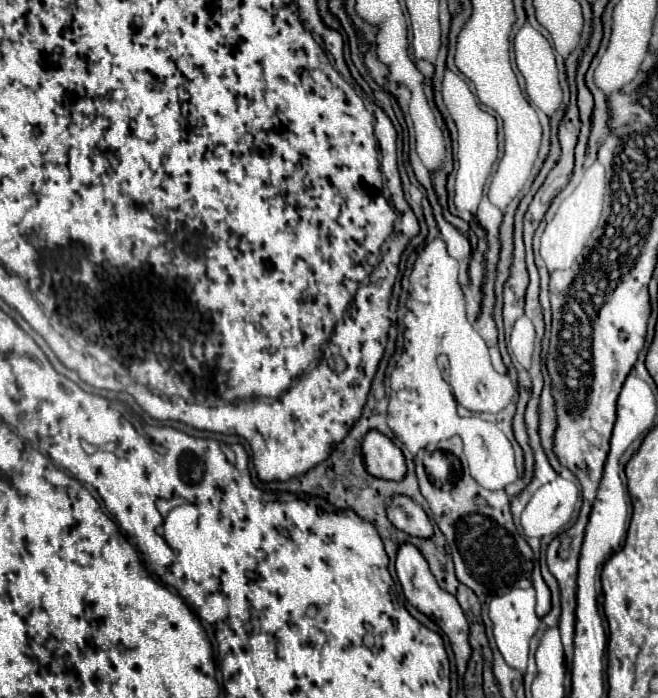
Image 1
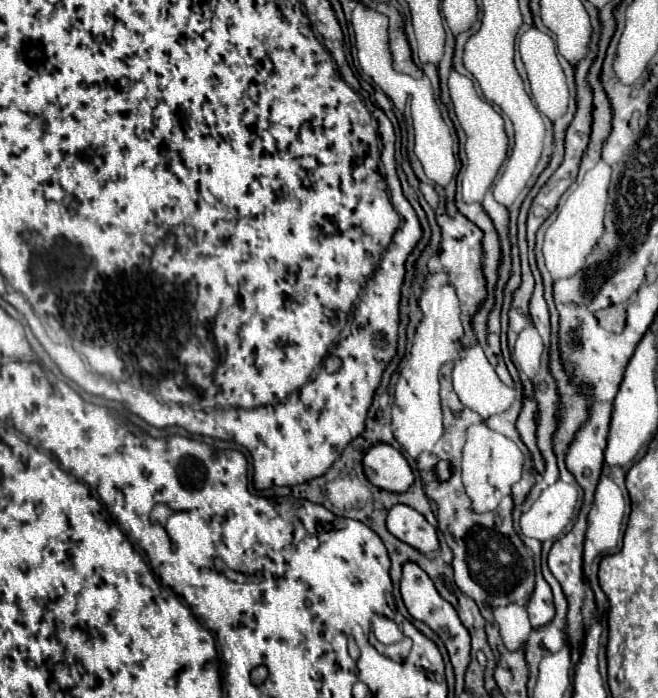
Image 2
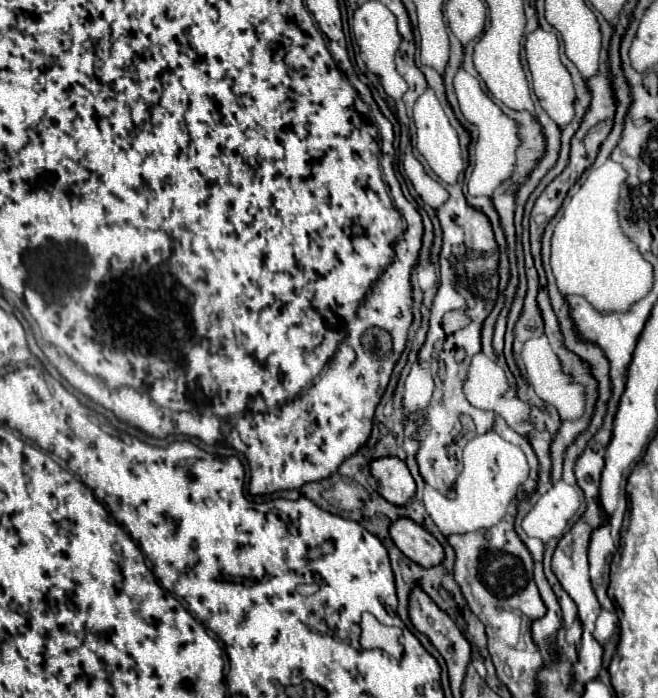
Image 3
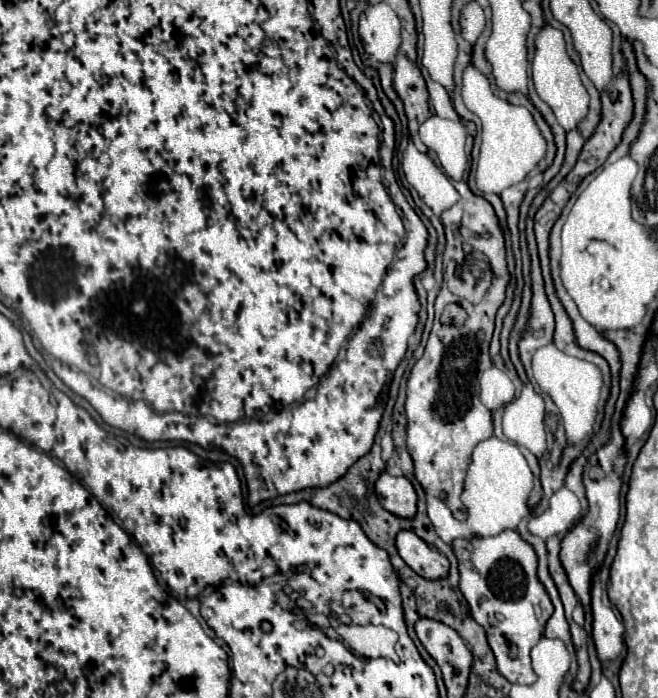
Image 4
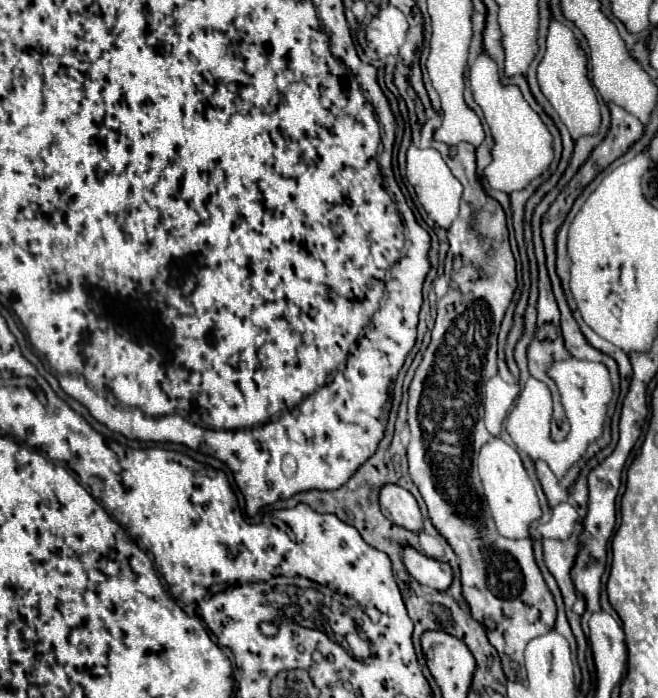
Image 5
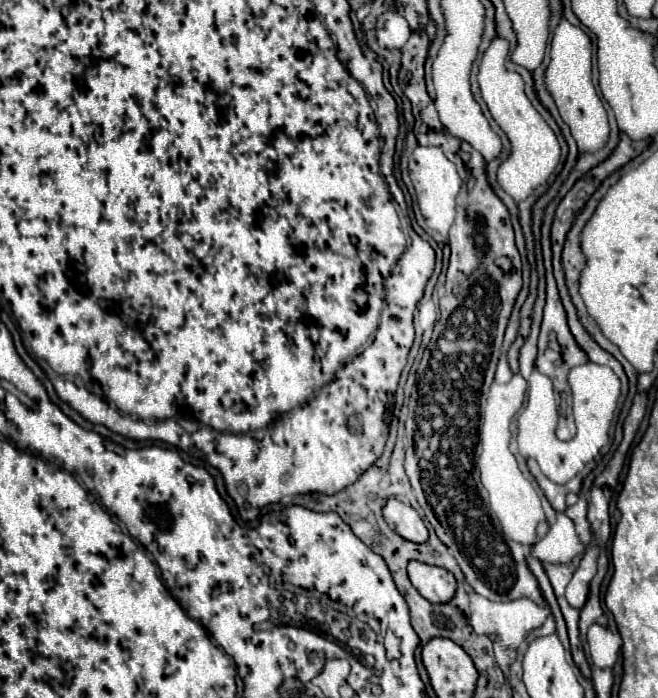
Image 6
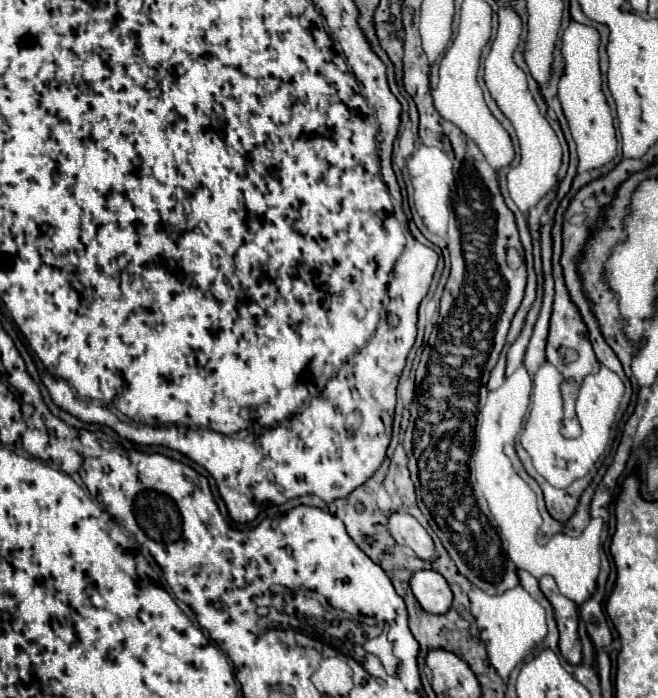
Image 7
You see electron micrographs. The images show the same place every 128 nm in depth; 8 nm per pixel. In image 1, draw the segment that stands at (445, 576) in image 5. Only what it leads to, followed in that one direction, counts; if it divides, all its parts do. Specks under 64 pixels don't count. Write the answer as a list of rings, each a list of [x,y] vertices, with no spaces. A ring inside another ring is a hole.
[[[394,496],[386,508],[388,520],[402,532],[418,538],[432,538],[434,530],[426,512],[408,496]]]

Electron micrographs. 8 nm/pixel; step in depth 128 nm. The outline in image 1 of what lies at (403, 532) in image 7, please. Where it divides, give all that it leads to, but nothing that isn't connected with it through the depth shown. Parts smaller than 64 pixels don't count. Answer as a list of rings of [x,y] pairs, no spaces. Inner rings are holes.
[[[370,430],[362,440],[362,452],[370,476],[396,482],[406,476],[406,460],[402,450],[384,434]]]

